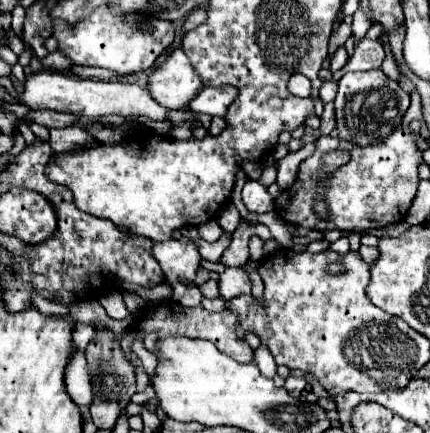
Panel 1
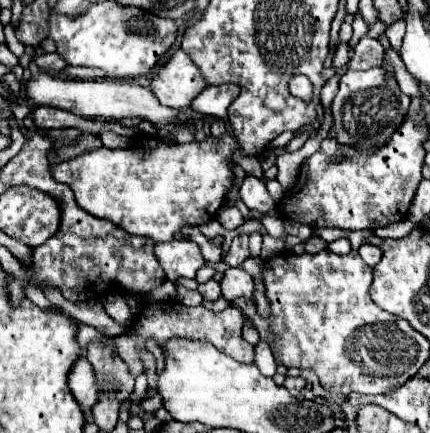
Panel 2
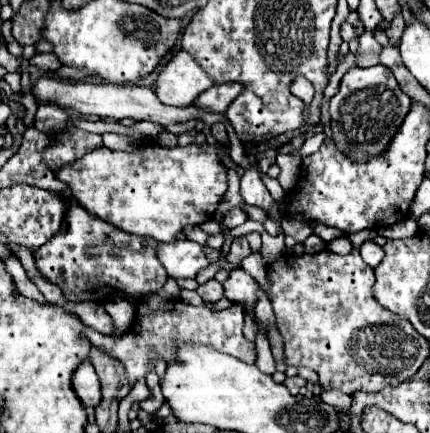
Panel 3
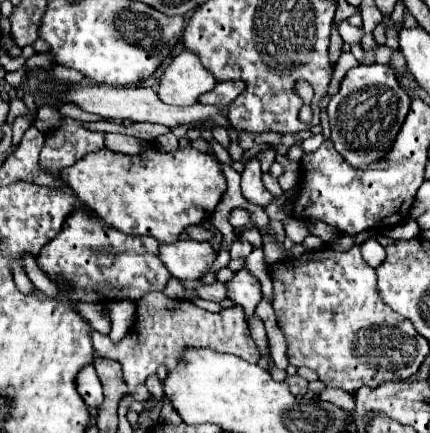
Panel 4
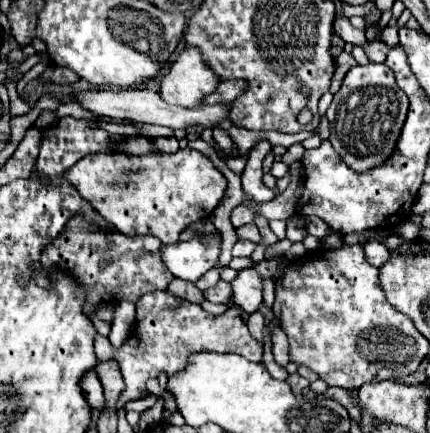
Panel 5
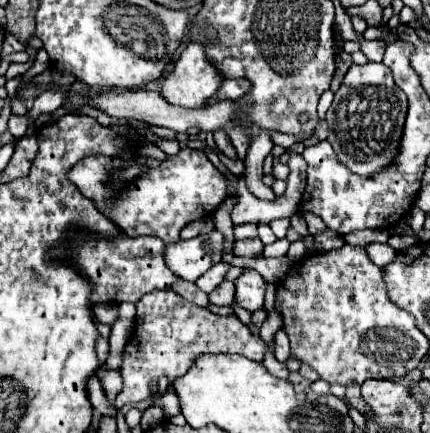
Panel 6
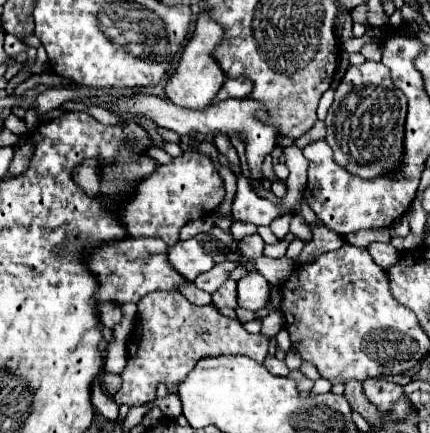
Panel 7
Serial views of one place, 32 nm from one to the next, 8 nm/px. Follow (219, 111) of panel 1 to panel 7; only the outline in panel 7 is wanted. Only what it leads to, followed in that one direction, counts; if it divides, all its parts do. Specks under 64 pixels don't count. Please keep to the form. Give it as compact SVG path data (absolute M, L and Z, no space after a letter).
M234 78L234 80L224 80L220 92L216 94L216 102L228 100L228 98L246 98L252 92L252 82L248 78Z

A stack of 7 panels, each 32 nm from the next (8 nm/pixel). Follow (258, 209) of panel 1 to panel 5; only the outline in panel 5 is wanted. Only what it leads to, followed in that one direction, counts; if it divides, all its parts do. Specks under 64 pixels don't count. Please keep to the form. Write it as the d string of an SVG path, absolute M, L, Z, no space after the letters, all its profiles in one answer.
M266 140L258 142L252 148L250 158L246 162L246 168L242 172L242 190L254 202L270 202L270 200L274 200L274 192L268 190L264 186L264 182L262 182L262 158L270 150L272 150L270 142L266 142Z

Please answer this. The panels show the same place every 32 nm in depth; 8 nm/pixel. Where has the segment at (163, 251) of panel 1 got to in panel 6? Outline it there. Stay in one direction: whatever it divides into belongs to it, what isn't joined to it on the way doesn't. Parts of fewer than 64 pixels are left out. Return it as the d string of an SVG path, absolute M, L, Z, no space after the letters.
M218 230L200 234L186 242L176 242L164 248L166 266L182 280L196 282L204 272L222 260L224 236Z

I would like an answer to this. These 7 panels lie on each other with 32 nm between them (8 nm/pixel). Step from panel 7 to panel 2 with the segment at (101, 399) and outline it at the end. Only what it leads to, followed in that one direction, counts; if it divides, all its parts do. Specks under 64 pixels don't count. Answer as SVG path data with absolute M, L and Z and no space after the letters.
M78 356L78 360L72 364L68 372L68 388L82 408L92 408L92 404L96 404L96 378L84 356Z

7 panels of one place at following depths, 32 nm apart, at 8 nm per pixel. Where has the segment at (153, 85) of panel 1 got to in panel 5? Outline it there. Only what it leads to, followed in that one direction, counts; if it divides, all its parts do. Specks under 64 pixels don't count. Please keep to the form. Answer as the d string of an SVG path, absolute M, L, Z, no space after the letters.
M186 48L160 82L160 98L176 106L196 106L218 86L218 76L204 66L200 50Z

